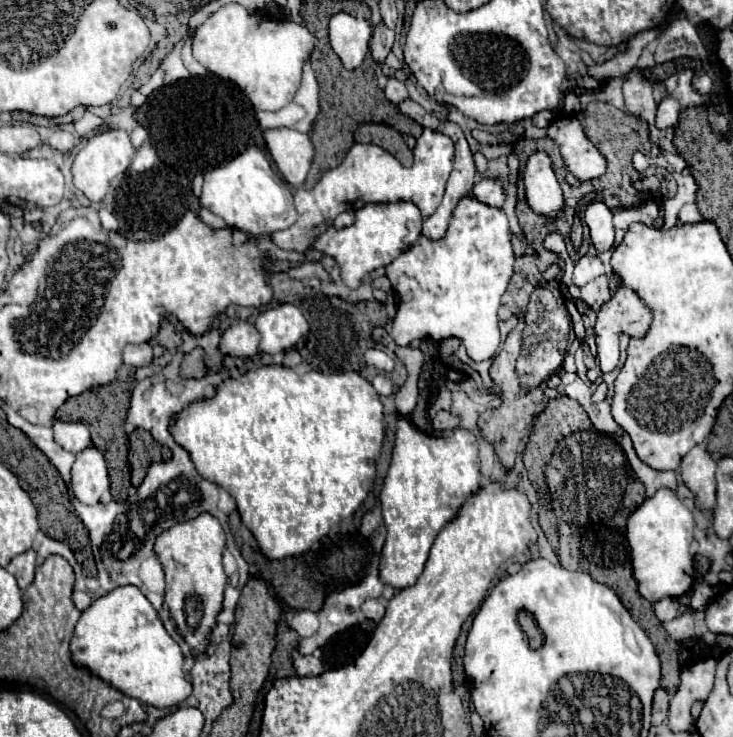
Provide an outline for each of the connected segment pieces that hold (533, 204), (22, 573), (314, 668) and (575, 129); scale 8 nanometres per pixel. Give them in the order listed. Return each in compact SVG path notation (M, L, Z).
M535 151L527 159L523 181L529 207L537 215L543 213L547 219L557 219L565 205L565 197L553 171L551 157L547 153Z
M29 549L29 551L13 557L11 563L7 565L7 571L11 575L15 575L21 589L27 589L35 577L35 567L37 567L35 565L35 551Z
M295 655L293 659L293 667L297 671L299 677L307 677L307 675L321 675L323 673L323 665L317 657L313 655Z
M559 117L547 127L547 135L559 145L565 167L579 179L589 181L605 173L605 157L585 137L575 117Z

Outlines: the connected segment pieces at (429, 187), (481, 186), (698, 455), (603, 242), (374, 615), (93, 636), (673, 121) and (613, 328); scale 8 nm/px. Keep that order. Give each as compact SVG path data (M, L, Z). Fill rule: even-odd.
M423 129L423 135L417 139L413 149L415 161L411 167L403 167L393 155L385 149L371 143L355 143L343 163L335 169L329 169L313 189L299 187L295 199L299 199L299 221L291 229L275 231L271 241L279 249L293 249L305 253L313 241L333 223L341 211L361 209L365 203L395 203L409 201L419 207L421 215L427 219L439 207L445 183L453 169L453 141L447 135L441 135L431 129ZM305 225L307 225L307 249L305 249Z
M481 179L473 187L473 197L489 207L501 207L505 201L503 187L495 179Z
M701 445L693 447L683 457L679 467L683 483L695 495L695 507L703 513L713 510L716 506L716 467L716 461L709 457L705 447Z
M601 201L591 203L585 211L585 221L591 229L591 241L599 253L609 251L613 247L613 221L611 221L611 217L613 217L613 213Z
M367 599L367 601L361 605L361 611L363 611L363 615L365 615L367 619L371 619L371 621L375 621L375 623L379 623L379 621L383 619L383 615L385 615L385 607L383 607L383 603L381 603L379 599Z
M135 585L109 591L81 613L71 637L71 657L77 667L87 667L91 675L117 691L157 709L177 705L191 695L181 647L165 631L157 611Z
M667 95L667 97L659 103L659 107L657 107L657 117L655 117L655 119L657 119L657 121L655 121L657 129L677 127L679 111L681 111L681 107L679 107L677 99L673 99L671 95Z
M619 287L617 293L611 297L609 303L605 303L597 315L597 325L595 325L595 341L597 341L597 357L601 371L613 371L619 363L619 333L627 333L631 337L643 337L645 331L651 325L651 311L641 303L641 299L625 287Z

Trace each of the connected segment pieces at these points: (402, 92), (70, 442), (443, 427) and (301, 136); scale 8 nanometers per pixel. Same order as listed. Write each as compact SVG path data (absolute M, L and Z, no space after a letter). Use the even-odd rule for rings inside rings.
M391 77L391 79L387 81L387 87L385 87L385 97L387 97L391 103L395 103L395 105L399 105L401 101L405 101L405 99L409 97L405 83L401 83L401 81L397 81L395 77Z
M55 421L53 423L53 431L55 431L55 441L71 453L79 453L87 447L91 447L91 435L85 423L63 423L63 421Z
M439 411L433 419L433 427L437 431L451 431L451 429L459 427L459 423L461 423L461 419L457 419L457 415L453 415L449 411Z
M287 127L269 129L263 133L263 137L285 181L293 187L303 185L315 155L311 139L305 133L299 133Z

